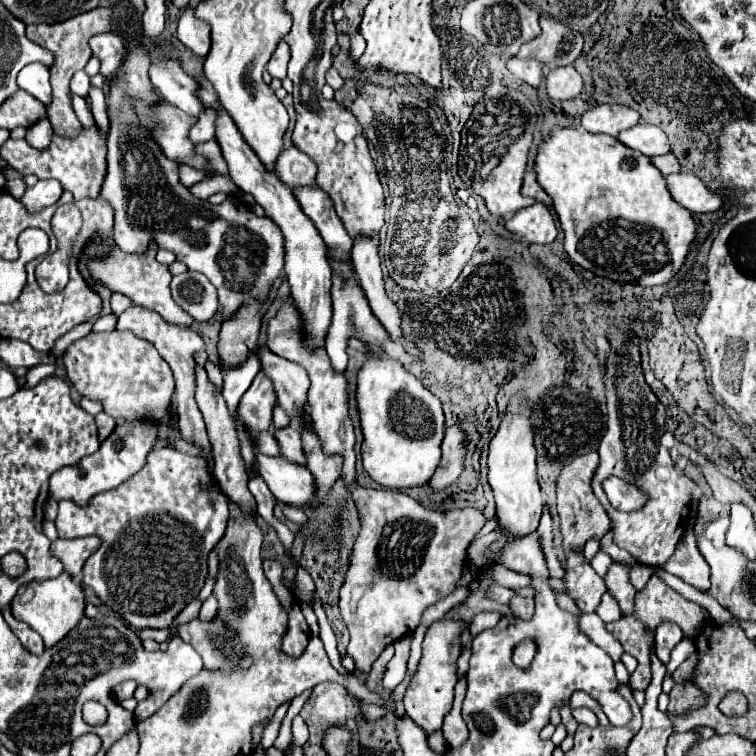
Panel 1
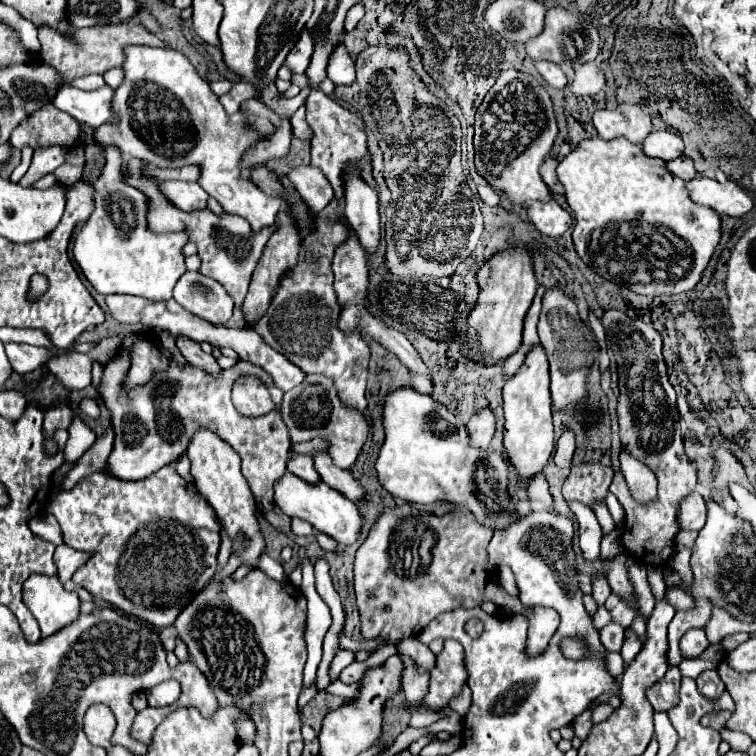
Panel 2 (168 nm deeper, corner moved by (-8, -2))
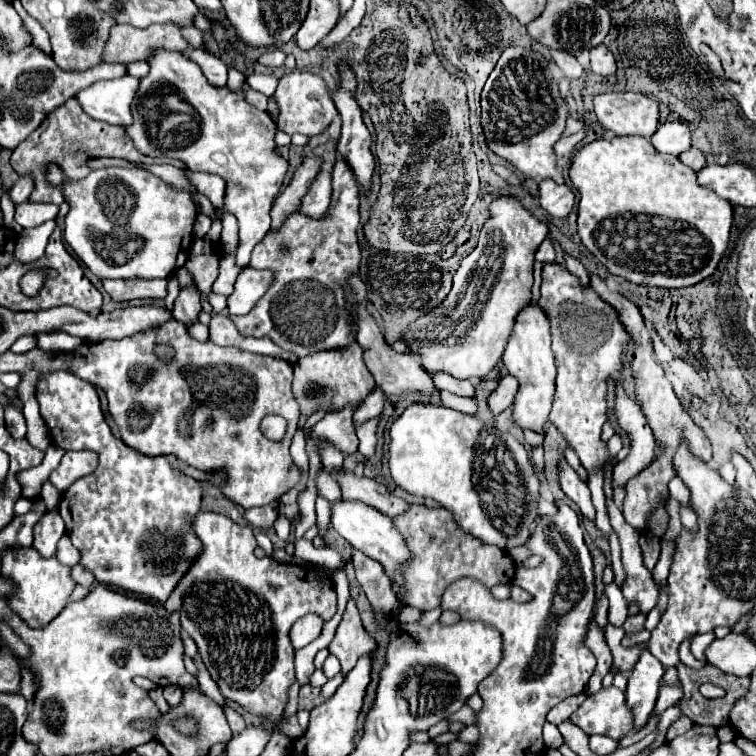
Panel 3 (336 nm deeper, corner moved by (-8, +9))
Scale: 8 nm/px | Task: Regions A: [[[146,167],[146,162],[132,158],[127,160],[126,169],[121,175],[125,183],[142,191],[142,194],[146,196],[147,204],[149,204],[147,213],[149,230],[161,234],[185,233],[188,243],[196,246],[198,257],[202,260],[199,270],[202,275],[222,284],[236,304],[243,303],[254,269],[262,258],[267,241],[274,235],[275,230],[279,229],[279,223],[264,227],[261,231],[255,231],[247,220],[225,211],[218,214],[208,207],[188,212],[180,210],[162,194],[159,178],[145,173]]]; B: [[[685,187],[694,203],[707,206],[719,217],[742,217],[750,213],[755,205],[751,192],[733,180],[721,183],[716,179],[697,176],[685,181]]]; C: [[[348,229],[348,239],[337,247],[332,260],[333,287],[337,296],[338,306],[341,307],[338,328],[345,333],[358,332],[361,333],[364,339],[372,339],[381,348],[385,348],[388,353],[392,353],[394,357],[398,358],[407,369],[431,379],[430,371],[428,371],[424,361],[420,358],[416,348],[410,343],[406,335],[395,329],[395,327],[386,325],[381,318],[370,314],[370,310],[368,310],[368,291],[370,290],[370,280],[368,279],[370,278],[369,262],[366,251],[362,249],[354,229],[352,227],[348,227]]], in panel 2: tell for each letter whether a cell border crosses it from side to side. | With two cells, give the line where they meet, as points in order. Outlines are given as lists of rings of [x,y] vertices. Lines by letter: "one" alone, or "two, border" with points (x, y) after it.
A: one
B: one
C: one

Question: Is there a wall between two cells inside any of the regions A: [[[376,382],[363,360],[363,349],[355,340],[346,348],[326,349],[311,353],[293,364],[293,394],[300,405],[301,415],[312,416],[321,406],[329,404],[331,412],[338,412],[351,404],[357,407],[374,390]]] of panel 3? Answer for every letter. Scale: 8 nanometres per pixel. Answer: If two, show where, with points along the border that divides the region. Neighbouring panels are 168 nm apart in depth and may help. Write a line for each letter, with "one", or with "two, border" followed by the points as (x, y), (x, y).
A: one

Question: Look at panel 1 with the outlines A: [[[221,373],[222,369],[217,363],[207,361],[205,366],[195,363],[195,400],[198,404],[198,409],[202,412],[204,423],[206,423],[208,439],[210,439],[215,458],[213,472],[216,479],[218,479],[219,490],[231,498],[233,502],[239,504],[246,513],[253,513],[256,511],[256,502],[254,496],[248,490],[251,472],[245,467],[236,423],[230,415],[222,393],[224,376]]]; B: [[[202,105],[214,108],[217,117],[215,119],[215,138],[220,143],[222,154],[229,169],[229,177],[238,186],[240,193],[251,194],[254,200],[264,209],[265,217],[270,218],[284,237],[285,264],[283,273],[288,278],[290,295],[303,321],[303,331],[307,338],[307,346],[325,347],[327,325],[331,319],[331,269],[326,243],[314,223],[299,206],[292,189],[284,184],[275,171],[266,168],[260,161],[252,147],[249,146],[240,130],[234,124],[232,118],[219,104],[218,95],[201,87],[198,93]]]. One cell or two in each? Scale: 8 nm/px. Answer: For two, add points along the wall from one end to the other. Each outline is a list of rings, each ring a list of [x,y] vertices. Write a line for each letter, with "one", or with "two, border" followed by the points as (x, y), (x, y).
A: two, border (205, 366), (203, 368), (206, 371), (207, 377), (221, 390)
B: one

